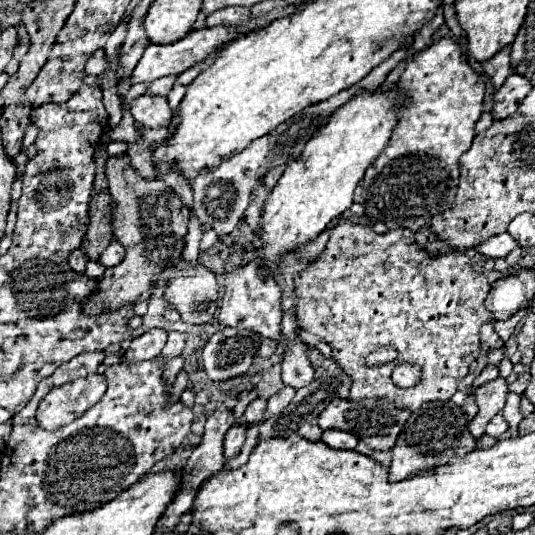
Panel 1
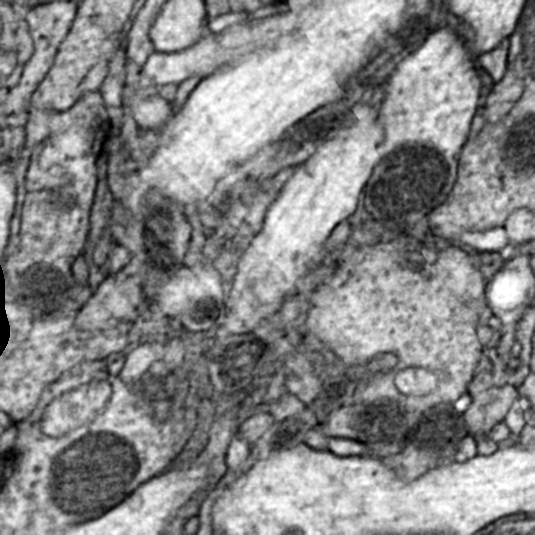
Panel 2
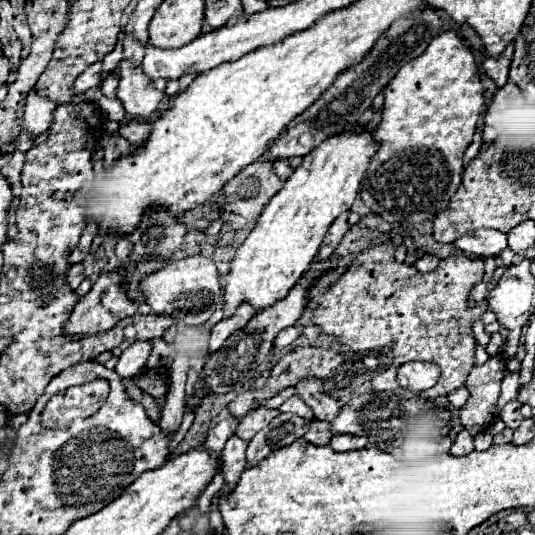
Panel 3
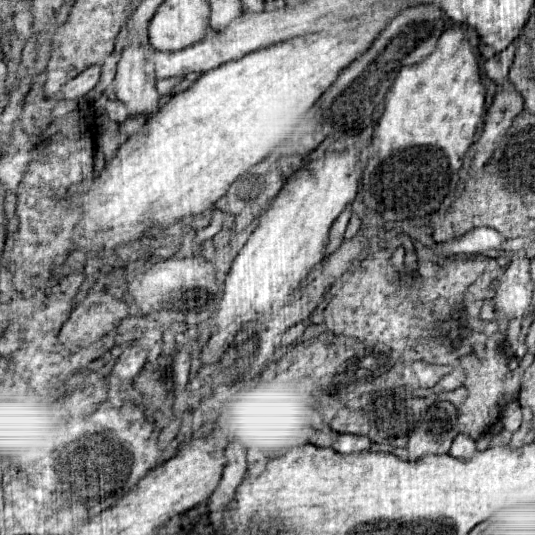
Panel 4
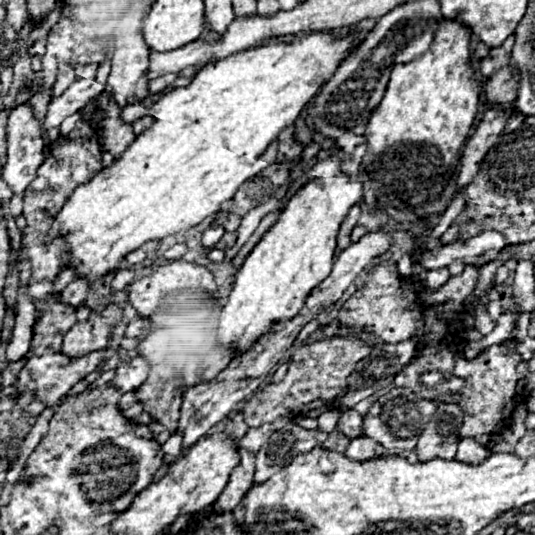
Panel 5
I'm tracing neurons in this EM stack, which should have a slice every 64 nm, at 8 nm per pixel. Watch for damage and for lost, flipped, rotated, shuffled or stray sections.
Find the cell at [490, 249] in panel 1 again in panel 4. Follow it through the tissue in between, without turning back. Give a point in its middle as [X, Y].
[479, 241]

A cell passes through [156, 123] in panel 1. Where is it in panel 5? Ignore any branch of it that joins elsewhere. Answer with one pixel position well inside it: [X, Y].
[129, 67]

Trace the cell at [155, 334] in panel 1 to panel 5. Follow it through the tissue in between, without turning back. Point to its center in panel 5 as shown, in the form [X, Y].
[131, 374]

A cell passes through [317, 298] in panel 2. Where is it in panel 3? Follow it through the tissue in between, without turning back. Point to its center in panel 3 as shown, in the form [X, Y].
[430, 317]

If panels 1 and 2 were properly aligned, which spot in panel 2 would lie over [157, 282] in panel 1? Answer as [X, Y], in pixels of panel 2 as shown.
[160, 288]

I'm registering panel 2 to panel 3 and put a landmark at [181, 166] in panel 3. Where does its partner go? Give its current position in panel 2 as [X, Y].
[184, 172]

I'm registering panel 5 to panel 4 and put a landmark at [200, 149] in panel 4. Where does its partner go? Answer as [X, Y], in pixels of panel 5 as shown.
[207, 152]

